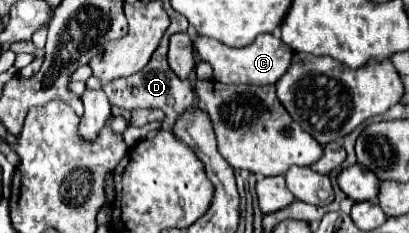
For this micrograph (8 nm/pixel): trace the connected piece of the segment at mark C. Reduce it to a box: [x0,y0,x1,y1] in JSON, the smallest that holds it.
[195,34,293,84]

